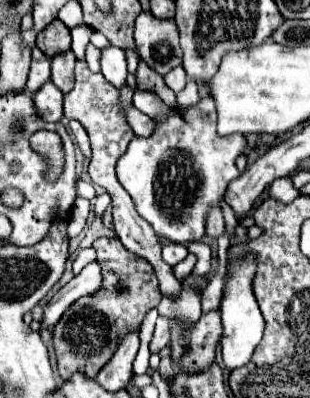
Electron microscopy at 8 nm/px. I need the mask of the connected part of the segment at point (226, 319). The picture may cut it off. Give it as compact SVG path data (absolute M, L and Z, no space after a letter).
M252 254L244 256L242 260L236 260L228 270L224 296L220 302L222 324L224 324L224 334L222 334L220 344L222 344L222 360L224 360L226 370L236 370L236 368L244 366L252 358L252 352L258 346L262 332L264 332L264 318L262 318L258 302L252 294L254 272L256 272L256 258Z

